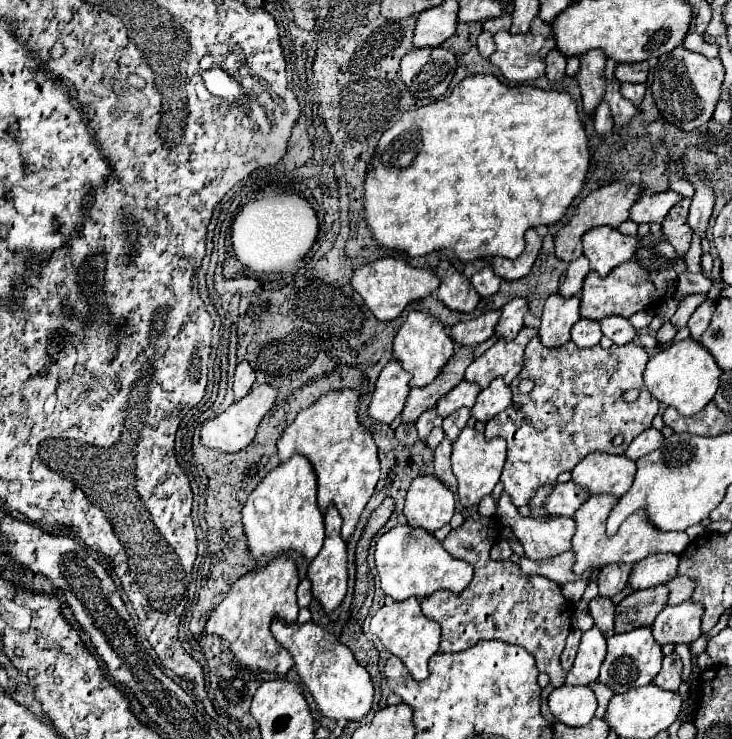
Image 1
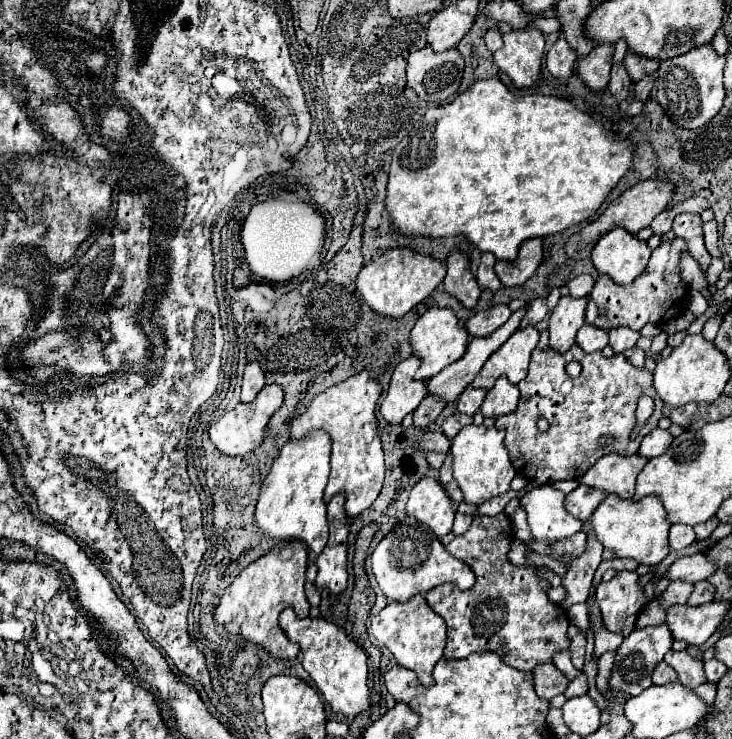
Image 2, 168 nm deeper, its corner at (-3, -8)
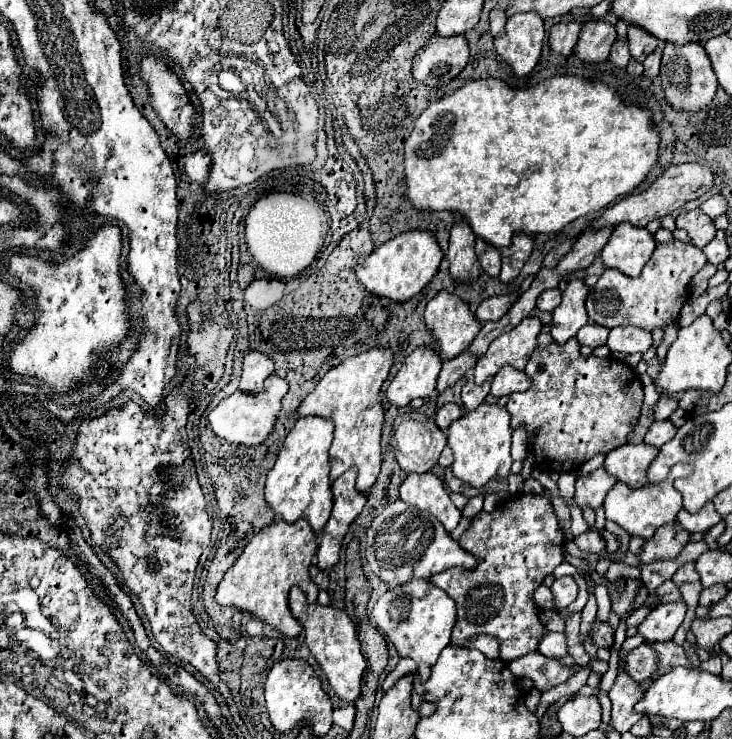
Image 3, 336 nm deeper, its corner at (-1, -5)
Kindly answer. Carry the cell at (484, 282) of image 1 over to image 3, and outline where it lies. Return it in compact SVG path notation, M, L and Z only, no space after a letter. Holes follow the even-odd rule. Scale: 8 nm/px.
M481 238L475 244L475 252L477 258L481 262L481 268L485 274L489 274L491 278L499 278L499 268L501 268L501 258L499 258L499 250L493 248L491 244L485 244Z

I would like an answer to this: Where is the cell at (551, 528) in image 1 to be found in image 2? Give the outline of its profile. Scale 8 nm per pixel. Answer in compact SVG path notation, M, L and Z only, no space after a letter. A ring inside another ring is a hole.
M583 531L563 539L563 541L557 541L557 543L551 543L551 547L557 551L557 553L563 553L565 557L569 555L575 555L579 557L583 551L585 551L585 543L587 543L587 535Z

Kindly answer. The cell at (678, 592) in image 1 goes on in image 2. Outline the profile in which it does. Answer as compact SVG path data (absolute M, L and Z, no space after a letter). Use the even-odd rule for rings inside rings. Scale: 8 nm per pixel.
M699 581L699 583L695 583L695 589L693 589L687 605L699 607L699 605L705 605L713 599L715 599L715 587L709 581Z

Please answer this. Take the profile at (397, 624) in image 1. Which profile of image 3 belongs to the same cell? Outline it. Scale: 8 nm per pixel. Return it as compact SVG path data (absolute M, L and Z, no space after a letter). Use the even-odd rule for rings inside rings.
M411 580L403 586L389 588L373 606L373 622L377 630L395 644L401 658L411 658L419 666L421 680L429 680L431 666L437 662L441 650L449 644L455 626L455 602L427 580Z

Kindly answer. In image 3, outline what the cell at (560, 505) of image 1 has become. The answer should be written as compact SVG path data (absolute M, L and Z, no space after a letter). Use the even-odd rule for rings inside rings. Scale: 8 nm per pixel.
M603 468L591 472L591 476L581 476L575 482L575 496L573 504L581 510L585 508L599 508L607 496L607 492L613 488L615 478L605 474Z

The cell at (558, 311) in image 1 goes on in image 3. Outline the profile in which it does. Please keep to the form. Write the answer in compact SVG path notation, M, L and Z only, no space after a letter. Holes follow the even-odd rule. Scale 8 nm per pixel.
M569 280L567 290L563 292L563 302L553 310L551 336L557 344L565 344L569 338L575 338L579 328L587 324L585 298L589 288L583 280Z

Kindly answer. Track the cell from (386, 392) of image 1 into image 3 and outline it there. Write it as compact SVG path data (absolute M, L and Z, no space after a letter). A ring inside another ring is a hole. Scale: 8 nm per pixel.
M417 348L413 354L409 354L389 384L385 396L387 400L403 408L415 398L427 398L435 392L435 382L441 370L441 358L431 348Z

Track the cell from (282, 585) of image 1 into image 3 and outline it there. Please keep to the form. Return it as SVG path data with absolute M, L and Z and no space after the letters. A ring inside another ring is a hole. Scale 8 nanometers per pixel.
M277 520L255 534L253 540L245 546L243 554L223 576L215 594L215 602L219 606L233 606L241 612L249 612L279 630L281 634L297 638L301 634L301 626L297 620L293 620L289 612L287 594L291 586L297 586L307 594L307 602L317 602L319 590L309 578L309 564L315 552L317 536L313 534L307 520L299 520L293 524Z

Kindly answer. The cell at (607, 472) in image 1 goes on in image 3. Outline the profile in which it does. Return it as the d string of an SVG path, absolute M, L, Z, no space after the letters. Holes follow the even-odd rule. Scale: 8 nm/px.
M625 444L607 454L603 468L617 482L623 482L631 488L639 488L647 484L645 474L657 452L659 450L649 444Z

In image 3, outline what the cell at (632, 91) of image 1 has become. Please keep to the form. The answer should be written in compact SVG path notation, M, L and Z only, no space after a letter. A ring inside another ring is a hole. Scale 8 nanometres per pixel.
M659 44L659 46L657 46L657 50L645 58L645 62L643 62L643 66L645 66L645 70L643 70L643 76L647 76L647 78L655 78L655 76L659 74L661 52L663 52L663 44Z

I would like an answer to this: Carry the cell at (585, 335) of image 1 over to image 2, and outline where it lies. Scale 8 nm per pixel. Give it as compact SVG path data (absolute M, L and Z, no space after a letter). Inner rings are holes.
M583 325L577 333L577 345L587 351L587 353L593 353L593 351L601 351L609 341L609 335L607 331L599 329L599 327L591 327L591 325Z

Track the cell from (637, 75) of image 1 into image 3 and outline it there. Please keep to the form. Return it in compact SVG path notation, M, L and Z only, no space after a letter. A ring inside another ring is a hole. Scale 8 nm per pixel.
M629 26L627 30L627 42L629 42L629 50L631 50L631 56L637 60L637 62L643 62L659 44L659 40L651 34L647 34L645 30L637 28L637 26Z

